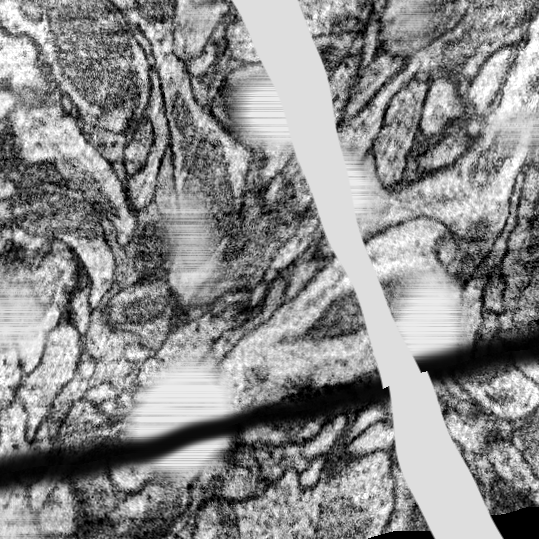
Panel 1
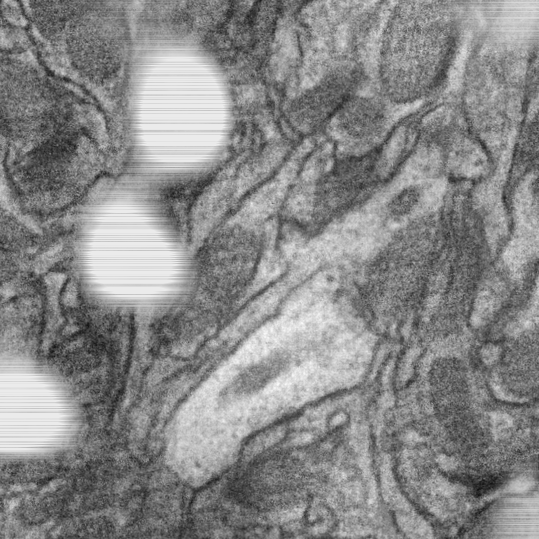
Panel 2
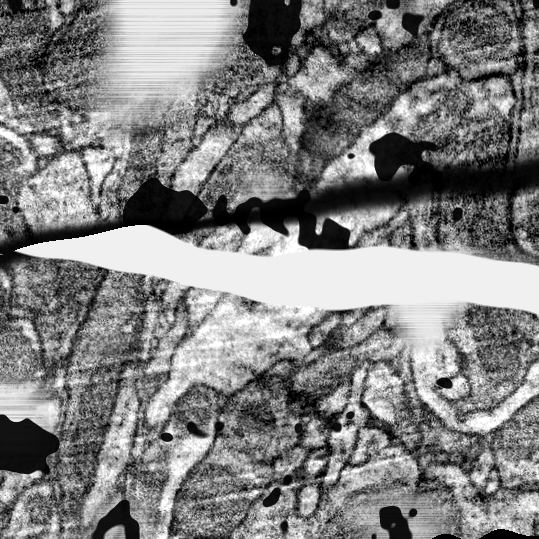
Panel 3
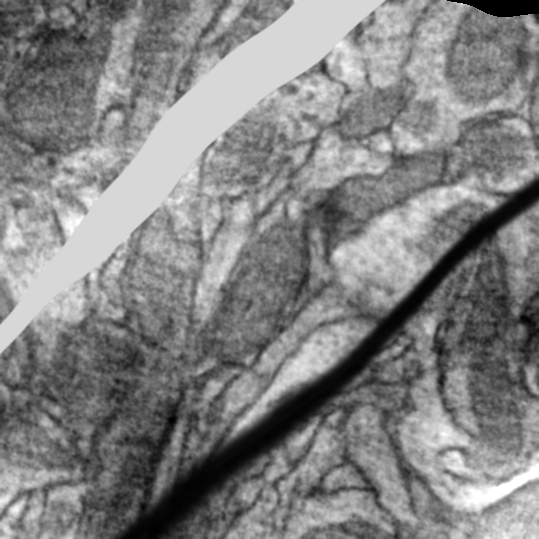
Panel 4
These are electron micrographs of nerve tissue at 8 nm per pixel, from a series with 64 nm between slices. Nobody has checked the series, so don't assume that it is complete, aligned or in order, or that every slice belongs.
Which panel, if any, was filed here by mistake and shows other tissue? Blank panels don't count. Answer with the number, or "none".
none

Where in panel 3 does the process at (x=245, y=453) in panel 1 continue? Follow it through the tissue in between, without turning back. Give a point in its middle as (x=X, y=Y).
(x=286, y=467)

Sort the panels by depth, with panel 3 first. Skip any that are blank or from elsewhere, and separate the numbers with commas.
3, 4, 2, 1

